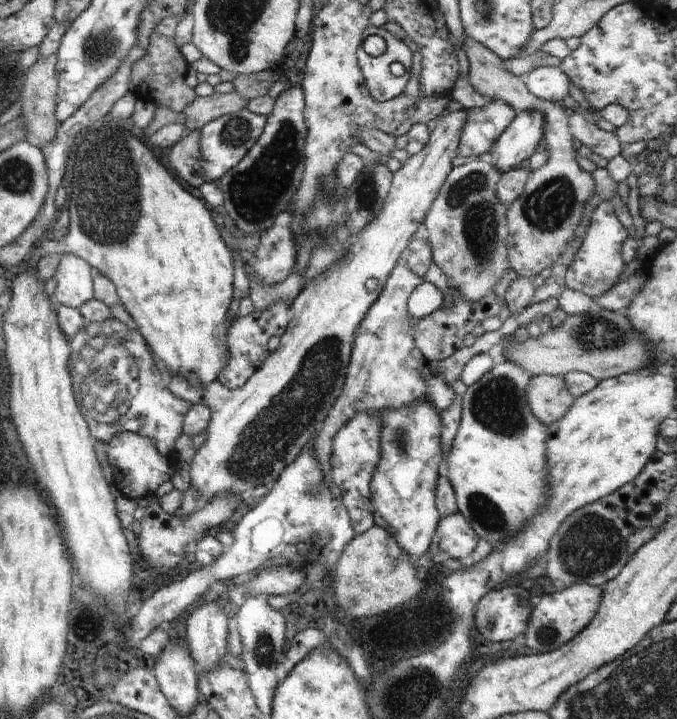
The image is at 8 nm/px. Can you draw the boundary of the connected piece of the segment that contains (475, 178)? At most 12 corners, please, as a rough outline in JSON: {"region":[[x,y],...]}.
{"region":[[452,167],[423,222],[470,304],[512,270],[501,170]]}

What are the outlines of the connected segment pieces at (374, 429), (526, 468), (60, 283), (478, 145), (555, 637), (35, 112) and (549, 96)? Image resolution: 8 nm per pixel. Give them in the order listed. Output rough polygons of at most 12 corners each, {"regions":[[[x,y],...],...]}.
{"regions":[[[380,412],[357,413],[332,441],[331,482],[357,535],[375,525],[369,484]],[[496,364],[463,397],[457,507],[492,547],[551,499],[531,374]],[[60,256],[56,304],[79,309],[95,298],[93,268]],[[502,99],[467,110],[457,154],[490,152],[517,111]],[[584,583],[544,595],[526,646],[545,653],[597,615],[602,589]],[[57,53],[26,70],[21,114],[26,138],[43,147],[55,117]],[[558,67],[520,77],[538,98],[562,105],[570,79]]]}

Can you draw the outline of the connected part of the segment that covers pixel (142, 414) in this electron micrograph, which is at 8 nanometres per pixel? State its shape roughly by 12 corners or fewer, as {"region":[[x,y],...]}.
{"region":[[116,318],[66,338],[94,440],[154,439],[175,459],[193,404]]}

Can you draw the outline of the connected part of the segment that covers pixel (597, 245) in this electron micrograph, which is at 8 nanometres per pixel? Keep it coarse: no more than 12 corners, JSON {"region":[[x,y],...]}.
{"region":[[594,210],[565,285],[599,297],[620,282],[626,228]]}

